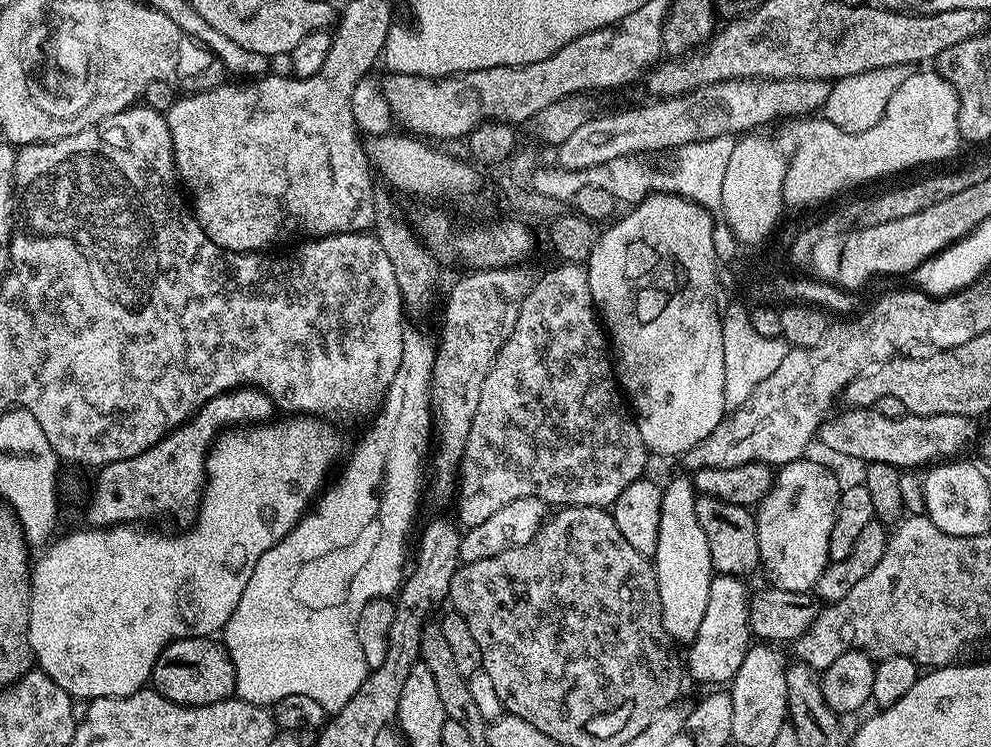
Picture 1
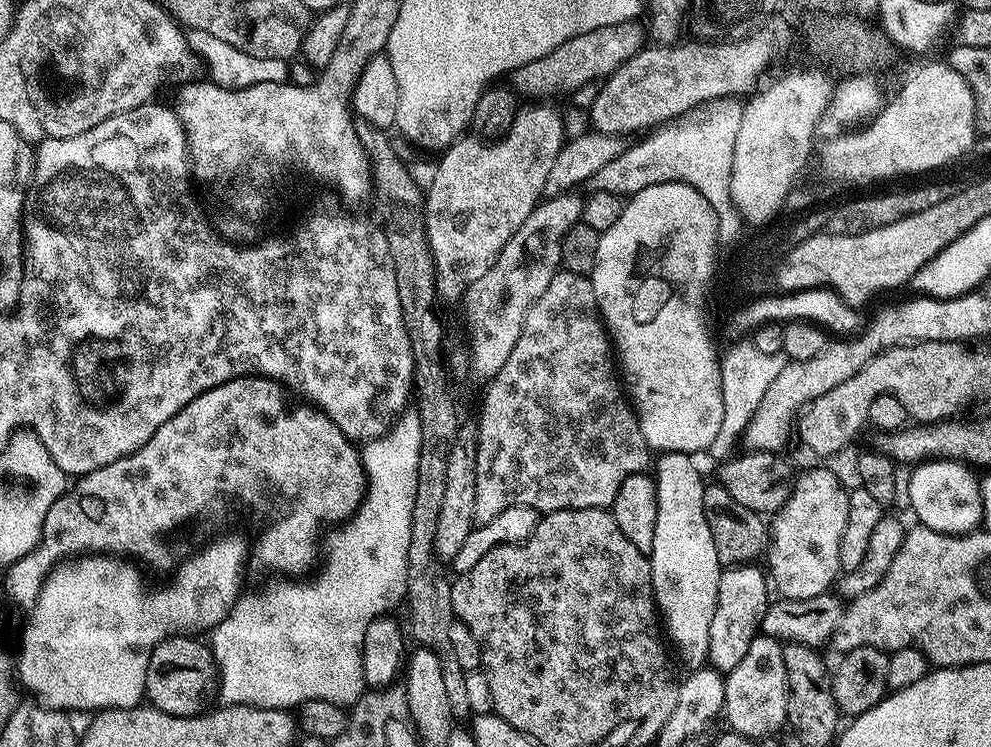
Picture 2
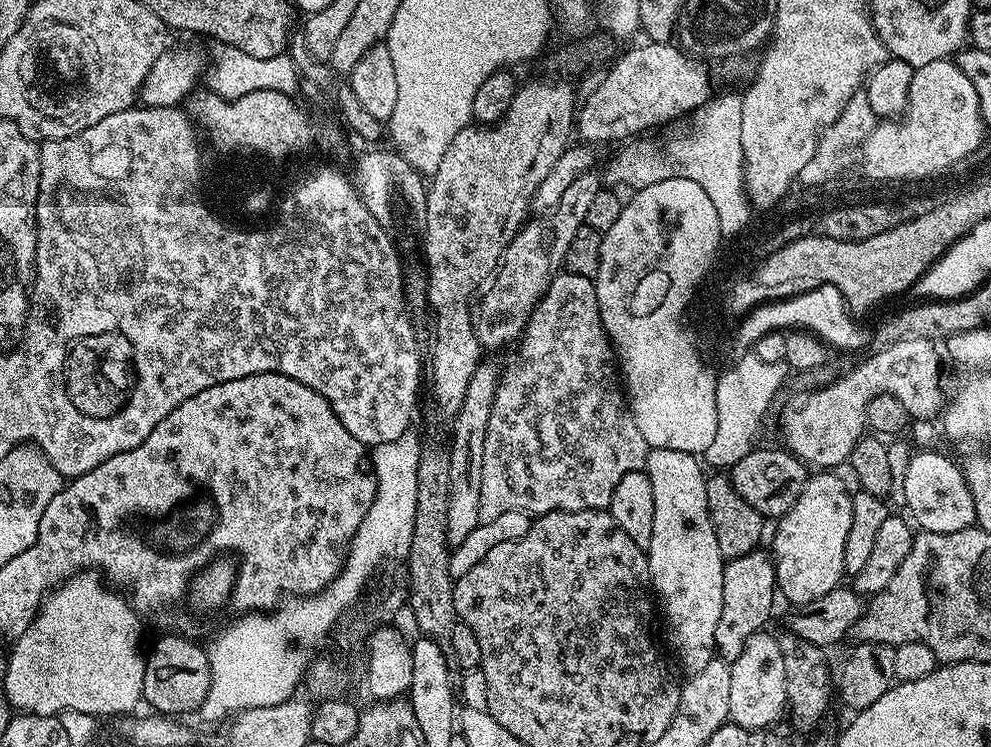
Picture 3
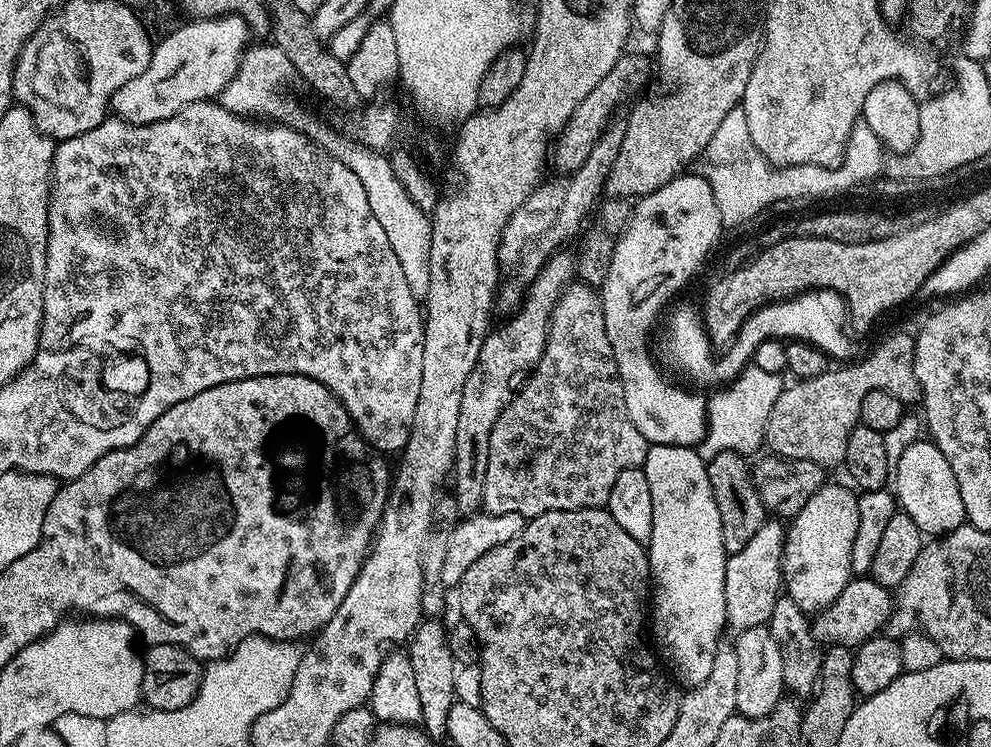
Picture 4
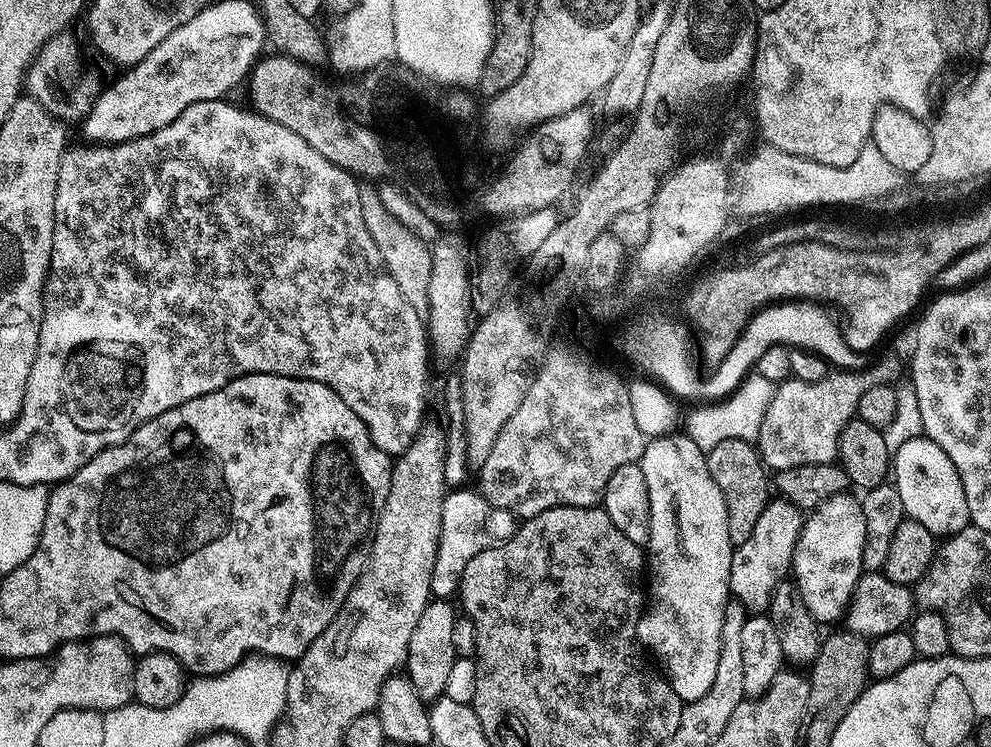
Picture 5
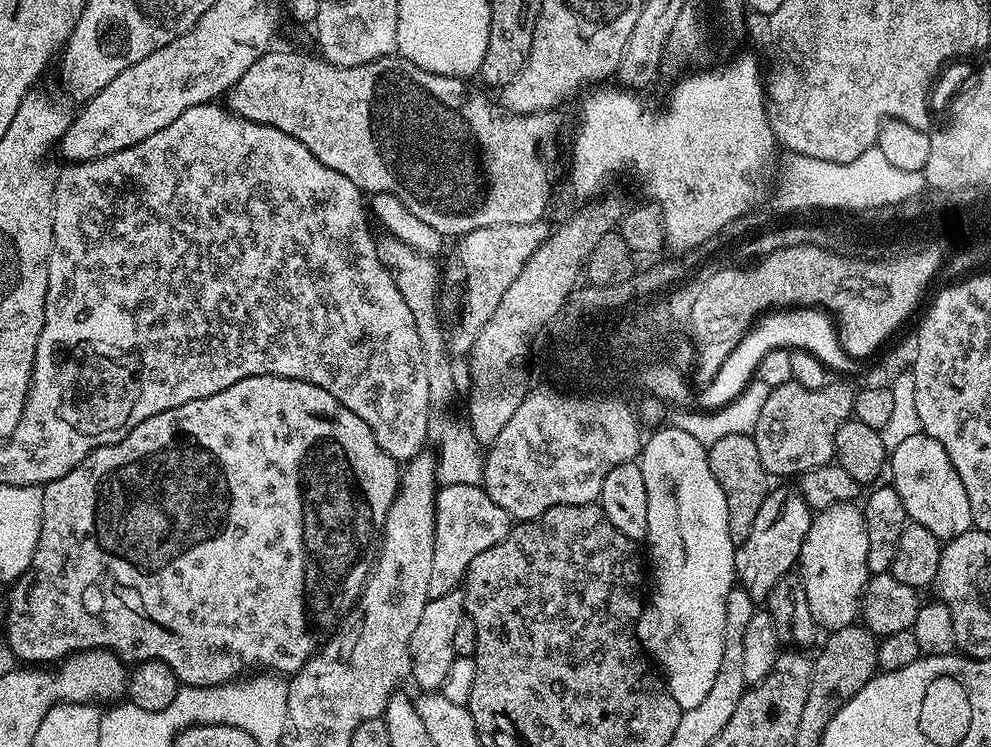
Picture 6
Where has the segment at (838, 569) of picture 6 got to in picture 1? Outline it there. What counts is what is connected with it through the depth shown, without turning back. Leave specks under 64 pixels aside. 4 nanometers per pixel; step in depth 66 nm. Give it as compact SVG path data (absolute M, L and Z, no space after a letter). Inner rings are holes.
M805 458L803 460L795 460L789 464L779 465L778 471L774 476L774 483L772 485L772 491L769 492L768 497L765 500L760 501L758 507L755 509L754 515L756 518L756 529L758 530L758 550L760 551L760 563L763 571L768 571L768 576L773 585L782 590L790 590L791 592L806 592L811 593L816 587L818 578L822 578L822 572L828 568L830 563L828 558L828 551L830 550L830 530L834 527L834 518L836 517L836 511L838 510L838 502L840 501L840 493L842 491L842 483L827 468L824 464L819 464L816 460L811 458Z

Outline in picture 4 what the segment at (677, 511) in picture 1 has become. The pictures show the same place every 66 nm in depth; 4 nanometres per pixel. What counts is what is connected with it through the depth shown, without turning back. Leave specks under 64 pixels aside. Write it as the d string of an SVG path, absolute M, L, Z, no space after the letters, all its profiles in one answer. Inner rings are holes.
M651 445L642 467L654 498L654 534L646 546L650 584L654 589L650 600L650 636L654 644L656 639L658 652L660 647L659 655L672 663L676 671L675 683L685 689L697 688L706 682L714 654L726 632L726 562L729 553L722 546L722 518L718 518L718 502L714 502L708 465L695 447Z

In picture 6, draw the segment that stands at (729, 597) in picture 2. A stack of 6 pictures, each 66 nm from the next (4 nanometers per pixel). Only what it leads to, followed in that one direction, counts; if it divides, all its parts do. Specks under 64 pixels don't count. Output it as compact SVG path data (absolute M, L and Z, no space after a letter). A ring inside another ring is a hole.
M773 487L769 491L766 502L762 502L758 509L750 538L746 538L746 542L736 549L736 580L754 602L767 601L770 590L774 590L774 582L797 567L802 542L806 542L813 515L813 509L809 508L795 487Z

